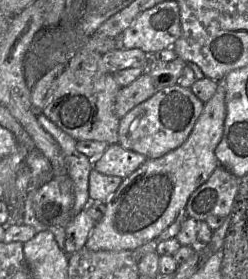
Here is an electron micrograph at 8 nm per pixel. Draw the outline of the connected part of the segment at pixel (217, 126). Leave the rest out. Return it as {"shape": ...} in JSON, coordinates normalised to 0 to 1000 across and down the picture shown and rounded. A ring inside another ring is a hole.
{"shape":[[[903,290],[875,294],[863,341],[823,369],[815,405],[746,509],[653,563],[593,570],[556,606],[492,642],[476,677],[427,717],[423,763],[407,789],[379,803],[339,878],[347,889],[375,900],[544,896],[609,860],[633,860],[645,835],[690,806],[734,756],[746,756],[766,699],[827,656],[883,595],[867,534],[891,505],[903,466],[911,319]]]}

